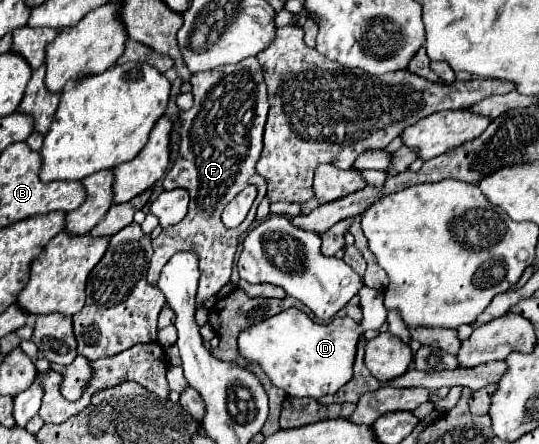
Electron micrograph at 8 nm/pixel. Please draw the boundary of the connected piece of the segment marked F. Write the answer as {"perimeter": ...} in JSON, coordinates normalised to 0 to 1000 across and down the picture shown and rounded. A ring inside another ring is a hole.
{"perimeter":[[[473,128],[443,137],[436,151],[417,146],[406,155],[362,164],[354,173],[358,191],[358,241],[351,250],[332,250],[336,273],[336,322],[332,354],[325,358],[317,385],[302,403],[302,426],[317,430],[340,421],[354,439],[351,480],[340,498],[321,511],[302,516],[284,538],[284,583],[273,610],[273,633],[291,642],[302,597],[332,565],[362,565],[369,574],[369,655],[365,691],[410,655],[410,646],[429,624],[429,597],[440,565],[443,529],[473,495],[481,453],[492,444],[495,408],[473,385],[473,372],[488,336],[488,286],[499,250],[495,200],[488,182],[488,155]],[[458,417],[477,421],[473,448],[456,493],[440,516],[421,516],[410,507],[414,466],[447,435]]]}

